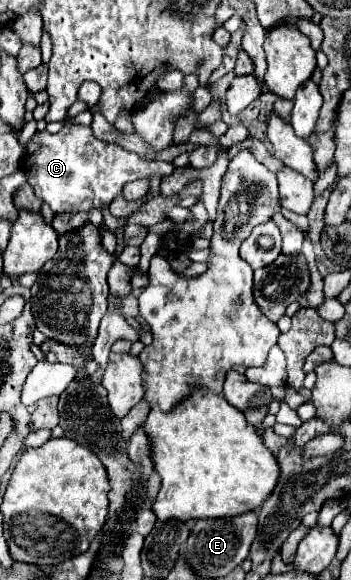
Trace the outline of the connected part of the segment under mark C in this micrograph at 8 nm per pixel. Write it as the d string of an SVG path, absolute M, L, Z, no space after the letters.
M67 125L59 133L37 131L25 147L23 167L27 173L27 183L33 187L35 195L53 209L53 213L103 207L121 193L125 183L149 177L153 173L167 177L175 171L171 163L145 161L137 153L125 151L117 143L99 141L93 137L91 129L83 125Z

